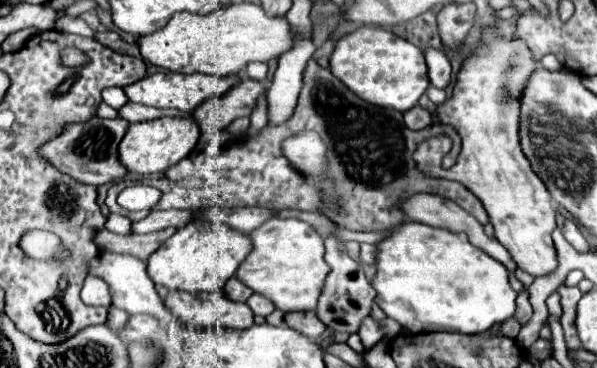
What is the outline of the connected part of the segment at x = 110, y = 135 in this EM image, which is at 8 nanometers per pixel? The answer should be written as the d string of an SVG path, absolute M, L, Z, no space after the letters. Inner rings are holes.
M92 118L88 124L70 124L68 128L64 128L58 140L48 142L40 152L56 168L70 174L74 180L80 180L82 184L102 186L108 182L118 182L126 176L126 168L118 158L118 144L126 134L128 126L130 122L126 122L124 118L116 118L116 120Z

